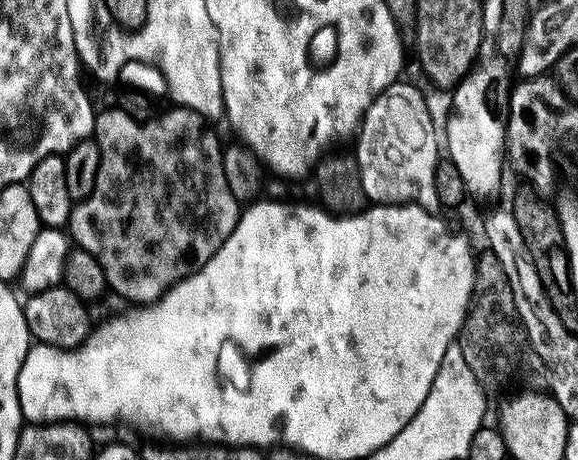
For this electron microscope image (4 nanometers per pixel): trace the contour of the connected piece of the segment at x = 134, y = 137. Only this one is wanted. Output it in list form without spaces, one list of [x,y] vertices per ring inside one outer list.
[[[169,107],[158,112],[161,113],[158,117],[140,121],[129,114],[132,112],[128,108],[112,108],[102,113],[100,110],[93,122],[92,136],[101,149],[101,167],[93,190],[74,204],[67,233],[95,255],[112,292],[114,289],[131,303],[141,303],[158,292],[157,281],[162,281],[165,287],[174,285],[191,267],[202,265],[219,251],[227,235],[235,231],[239,202],[228,186],[222,161],[223,145],[205,126],[208,124],[201,114],[193,109]]]

